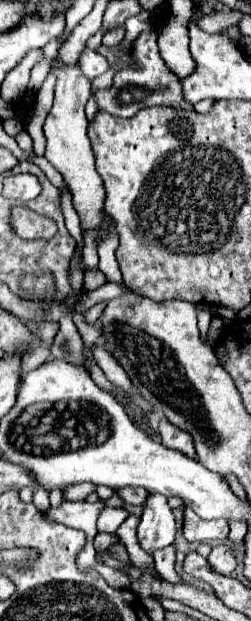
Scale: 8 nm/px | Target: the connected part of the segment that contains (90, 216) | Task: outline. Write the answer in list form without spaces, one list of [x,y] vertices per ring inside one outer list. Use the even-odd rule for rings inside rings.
[[[58,57],[52,59],[50,63],[50,73],[56,75],[56,97],[54,105],[46,117],[44,123],[44,135],[46,135],[46,159],[64,175],[72,197],[74,197],[74,207],[80,215],[82,229],[94,229],[102,223],[102,207],[104,207],[104,185],[102,179],[94,167],[94,153],[90,147],[90,139],[86,135],[86,115],[84,115],[84,105],[90,99],[90,89],[92,81],[82,75],[78,63],[66,65]]]

